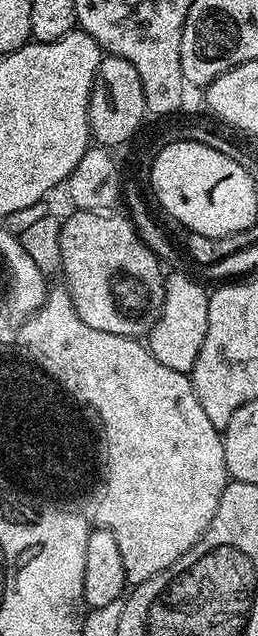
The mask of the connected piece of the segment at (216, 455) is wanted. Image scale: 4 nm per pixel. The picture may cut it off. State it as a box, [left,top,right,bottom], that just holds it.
[23,288,228,586]

